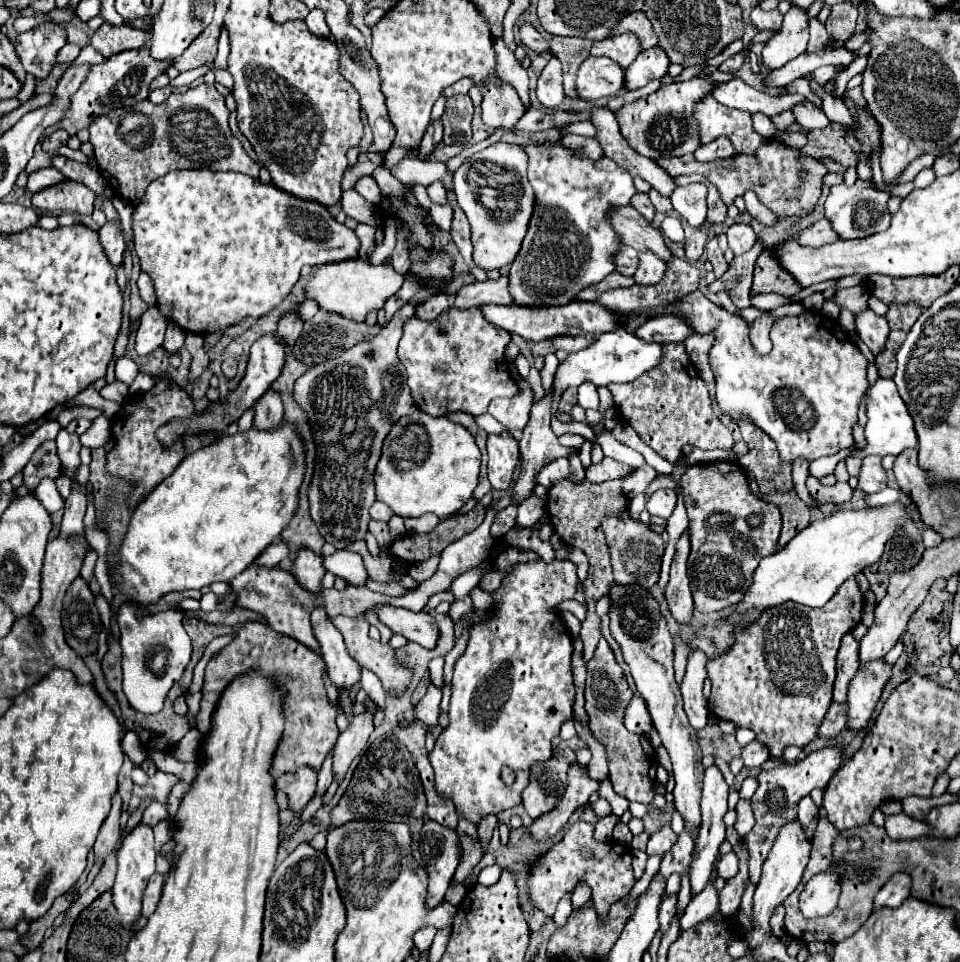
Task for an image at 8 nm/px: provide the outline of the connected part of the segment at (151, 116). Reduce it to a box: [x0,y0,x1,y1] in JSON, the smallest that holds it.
[89,83,259,205]

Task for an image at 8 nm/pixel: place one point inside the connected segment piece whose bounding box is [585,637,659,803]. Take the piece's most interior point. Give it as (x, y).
(632, 763)

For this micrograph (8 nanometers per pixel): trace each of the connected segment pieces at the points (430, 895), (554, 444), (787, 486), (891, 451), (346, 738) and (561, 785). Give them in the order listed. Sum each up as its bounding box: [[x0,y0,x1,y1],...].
[[411,821,459,909],[511,395,577,505],[739,419,793,493],[851,377,917,457],[333,703,375,781],[521,747,575,819]]

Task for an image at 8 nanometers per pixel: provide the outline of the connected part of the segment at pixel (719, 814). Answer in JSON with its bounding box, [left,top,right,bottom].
[689,765,729,897]

